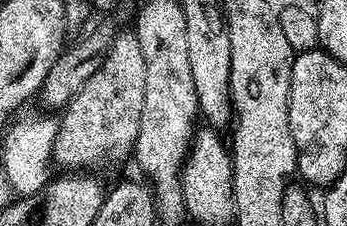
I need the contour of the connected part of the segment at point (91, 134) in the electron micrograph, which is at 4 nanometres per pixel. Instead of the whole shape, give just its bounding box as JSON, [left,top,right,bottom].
[52,31,147,171]

